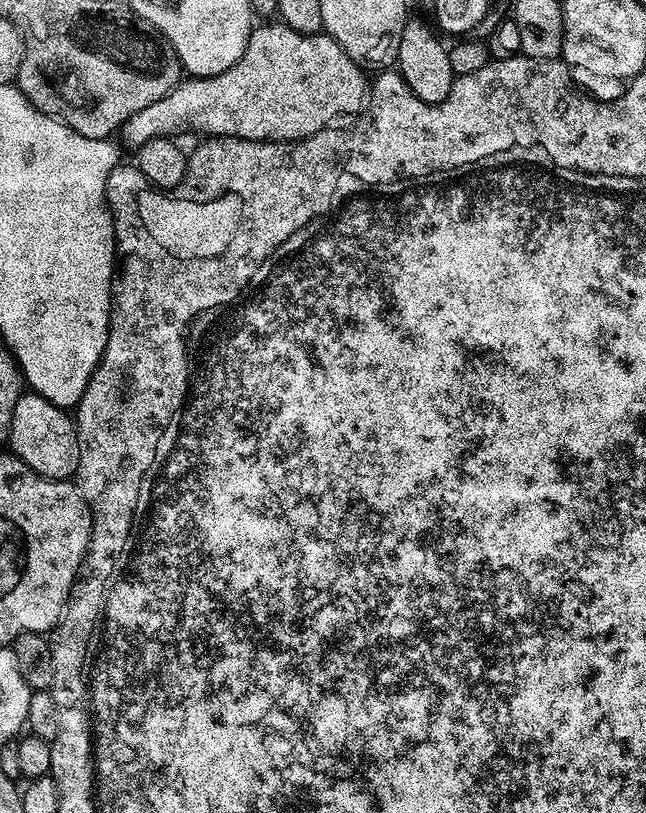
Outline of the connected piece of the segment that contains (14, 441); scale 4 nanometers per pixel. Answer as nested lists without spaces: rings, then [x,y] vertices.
[[[25,391],[18,398],[18,406],[14,406],[14,418],[8,435],[11,451],[30,470],[34,470],[47,480],[72,480],[78,470],[78,442],[76,441],[76,426],[73,417],[67,411],[42,398],[37,392]]]

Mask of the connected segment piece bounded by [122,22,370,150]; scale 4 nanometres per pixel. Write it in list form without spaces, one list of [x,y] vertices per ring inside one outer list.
[[[264,22],[253,27],[248,35],[246,50],[230,70],[213,76],[194,76],[181,79],[179,85],[165,94],[158,102],[150,102],[146,110],[138,110],[124,123],[122,137],[132,150],[140,148],[150,138],[175,137],[179,128],[197,124],[205,128],[211,137],[233,136],[239,140],[274,140],[291,142],[305,140],[316,132],[335,125],[339,116],[352,116],[360,107],[365,107],[370,96],[370,80],[361,68],[338,46],[338,42],[327,34],[303,36],[290,30],[282,22]]]

